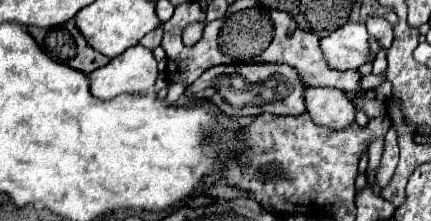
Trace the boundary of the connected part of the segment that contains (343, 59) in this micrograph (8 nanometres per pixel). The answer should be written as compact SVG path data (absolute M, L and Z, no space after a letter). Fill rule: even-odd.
M344 24L328 38L322 38L320 46L330 66L336 70L350 70L374 60L368 38L364 24Z

